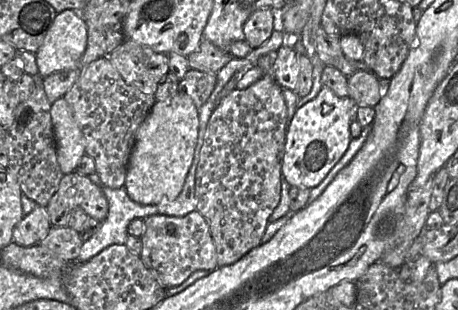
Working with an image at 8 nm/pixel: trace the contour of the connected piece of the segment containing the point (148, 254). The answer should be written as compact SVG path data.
M194 210L185 216L150 215L144 222L146 230L141 237L140 258L165 288L180 285L197 270L213 271L218 267L209 225L199 211Z

